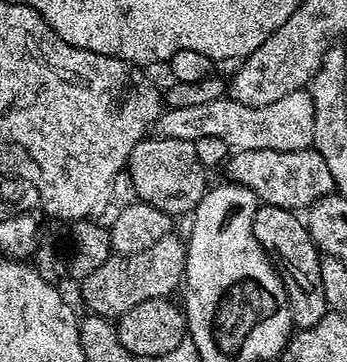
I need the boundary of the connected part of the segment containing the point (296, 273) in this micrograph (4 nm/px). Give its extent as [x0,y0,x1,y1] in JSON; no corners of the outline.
[252,205,330,330]

